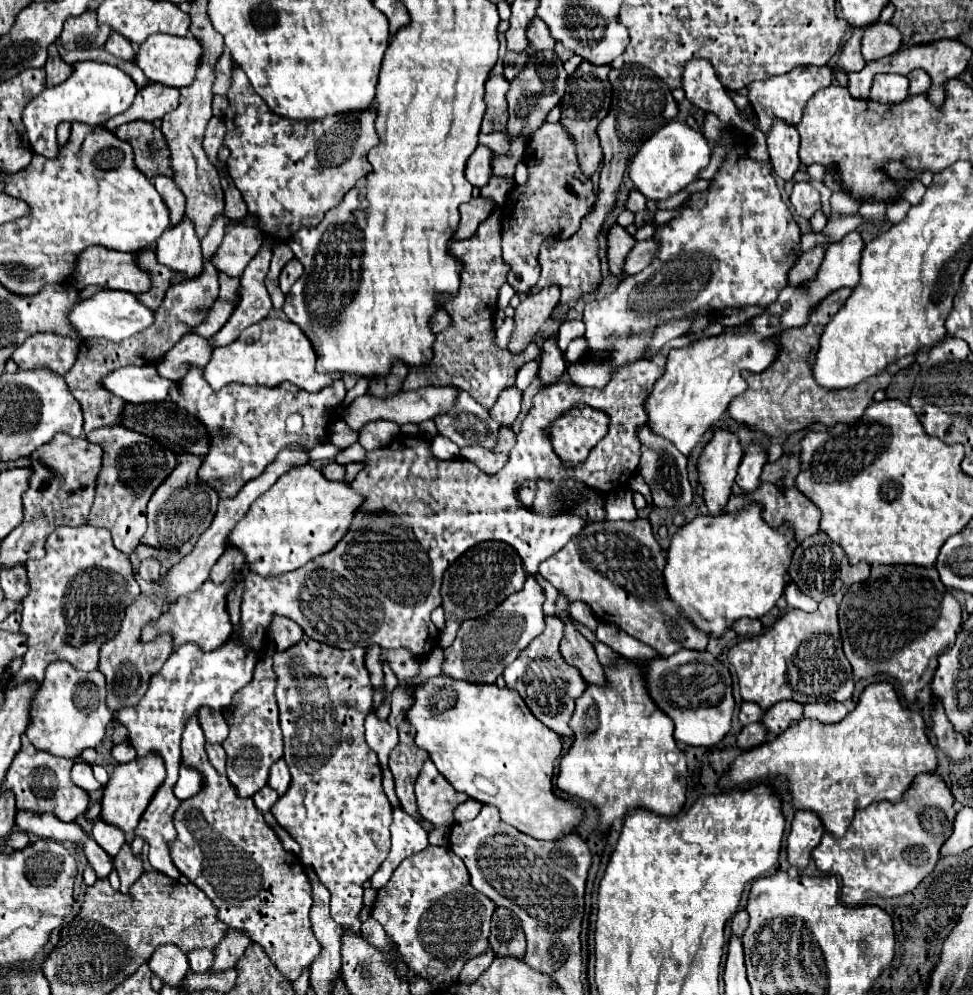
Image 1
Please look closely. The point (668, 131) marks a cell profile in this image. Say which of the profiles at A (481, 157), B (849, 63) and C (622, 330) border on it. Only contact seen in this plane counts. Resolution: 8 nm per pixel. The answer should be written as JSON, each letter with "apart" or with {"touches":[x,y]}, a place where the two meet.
{"A":"apart","B":"apart","C":{"touches":[706,141]}}

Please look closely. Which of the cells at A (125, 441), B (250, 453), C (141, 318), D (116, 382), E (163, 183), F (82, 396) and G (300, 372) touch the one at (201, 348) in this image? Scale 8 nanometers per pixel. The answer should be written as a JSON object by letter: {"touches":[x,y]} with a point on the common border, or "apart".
{"A":"apart","B":{"touches":[187,370]},"C":"apart","D":{"touches":[162,376]},"E":"apart","F":{"touches":[170,348]},"G":{"touches":[210,357]}}

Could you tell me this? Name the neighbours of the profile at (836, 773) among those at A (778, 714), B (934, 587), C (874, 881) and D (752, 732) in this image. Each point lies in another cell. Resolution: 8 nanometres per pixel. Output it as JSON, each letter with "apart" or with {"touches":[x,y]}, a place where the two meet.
{"A":{"touches":[786,729]},"B":{"touches":[897,689]},"C":{"touches":[864,807]},"D":{"touches":[758,745]}}

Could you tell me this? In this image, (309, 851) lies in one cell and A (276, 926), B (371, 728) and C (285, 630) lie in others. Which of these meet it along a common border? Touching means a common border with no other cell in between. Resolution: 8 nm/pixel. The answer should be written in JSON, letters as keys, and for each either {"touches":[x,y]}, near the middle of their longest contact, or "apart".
{"A":{"touches":[301,861]},"B":{"touches":[368,744]},"C":{"touches":[287,648]}}

